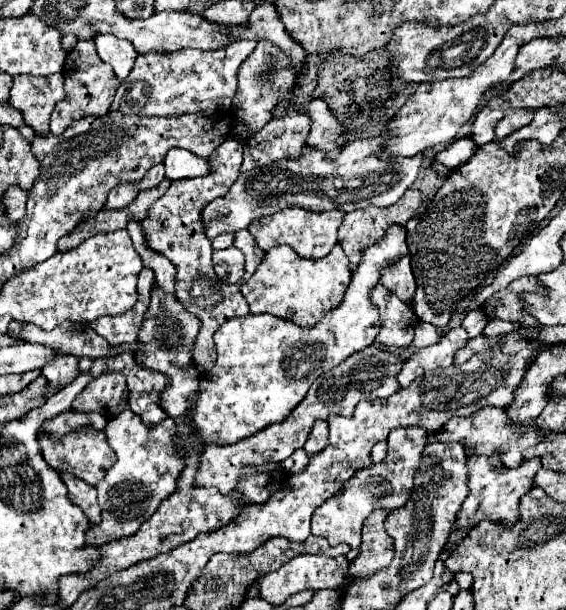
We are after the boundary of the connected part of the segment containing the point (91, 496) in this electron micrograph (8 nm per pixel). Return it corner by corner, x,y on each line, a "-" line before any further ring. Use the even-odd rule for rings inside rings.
61,473
59,477
69,489
69,501
73,505
81,507
81,511
87,515
87,519
91,523
97,523
101,519
101,509
97,505
97,491
95,491
95,487
85,485
85,481
79,481
79,477
75,477
73,473

